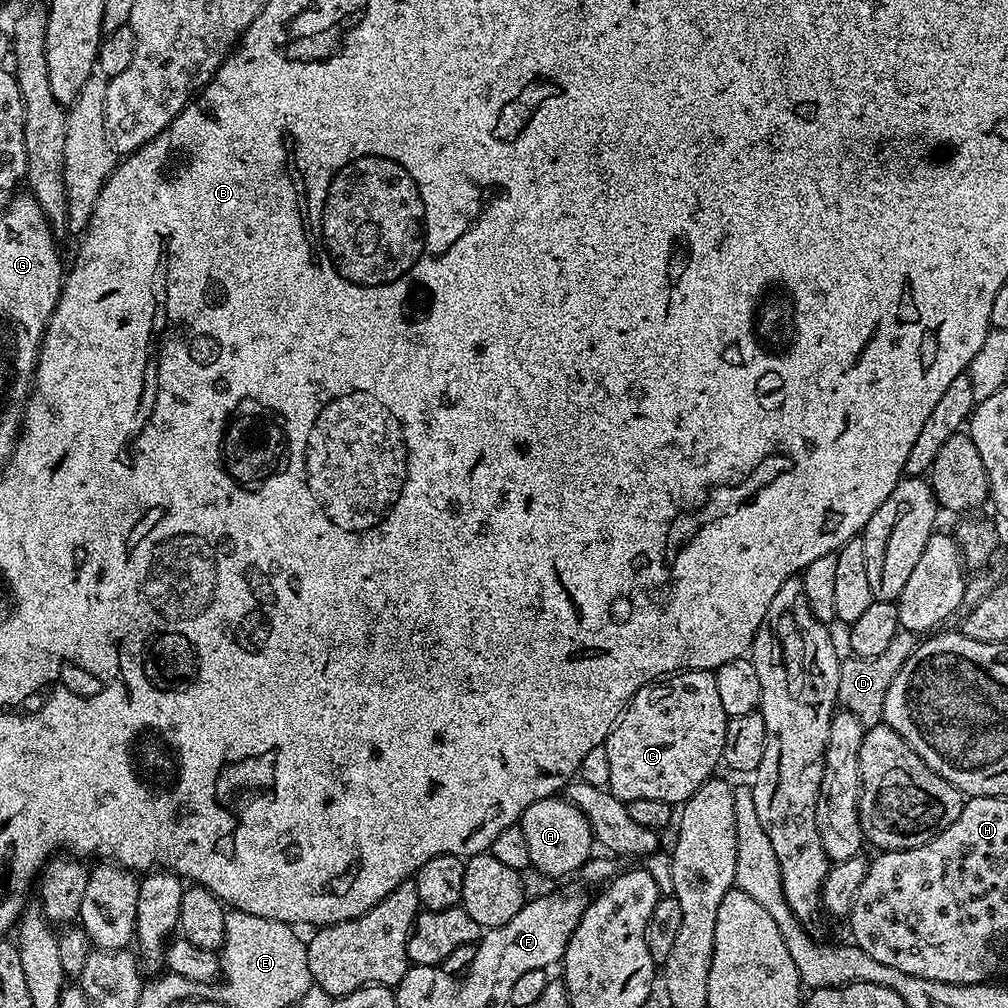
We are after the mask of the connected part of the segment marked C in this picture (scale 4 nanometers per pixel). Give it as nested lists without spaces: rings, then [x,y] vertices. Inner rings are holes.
[[[685,670],[651,680],[632,695],[628,707],[612,727],[602,753],[608,759],[607,787],[625,802],[634,798],[658,798],[673,806],[683,805],[713,775],[721,763],[729,716],[722,710],[716,674],[712,670]]]

